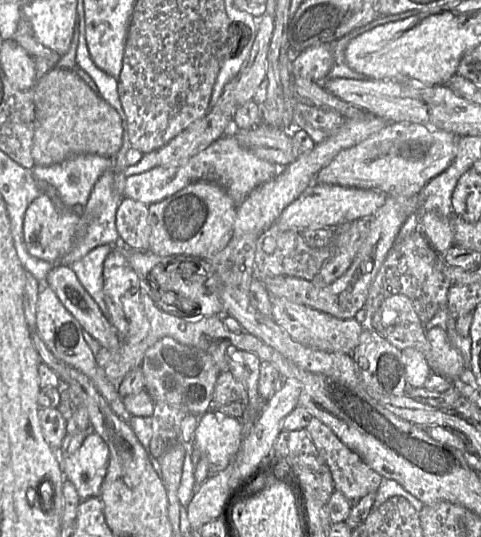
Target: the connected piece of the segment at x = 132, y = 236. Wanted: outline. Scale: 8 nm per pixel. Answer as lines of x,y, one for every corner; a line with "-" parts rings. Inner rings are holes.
131,198
122,199
116,213
116,228
121,243
134,250
148,249
148,215
148,205

